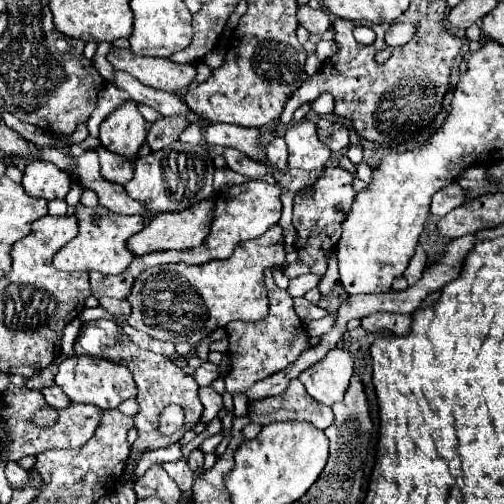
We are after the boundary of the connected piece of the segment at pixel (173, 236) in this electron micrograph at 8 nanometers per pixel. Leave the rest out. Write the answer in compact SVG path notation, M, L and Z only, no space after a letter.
M210 196L202 200L202 204L194 204L194 208L186 208L182 212L160 212L158 216L154 216L154 220L150 220L150 224L144 230L140 230L128 240L128 248L132 250L132 254L140 256L156 250L186 250L202 246L202 240L206 240L206 236L210 234L212 220L214 220L214 198Z

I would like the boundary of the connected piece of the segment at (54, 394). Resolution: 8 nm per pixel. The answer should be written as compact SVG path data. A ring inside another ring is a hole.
M52 384L52 386L46 386L46 388L42 390L42 394L44 394L46 402L48 402L50 406L54 406L54 408L66 408L66 406L70 404L68 396L66 396L66 394L62 392L62 388L58 388L56 384Z

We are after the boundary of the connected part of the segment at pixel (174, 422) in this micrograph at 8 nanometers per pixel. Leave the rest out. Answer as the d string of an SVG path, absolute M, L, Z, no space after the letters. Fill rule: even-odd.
M176 404L168 405L159 418L159 432L164 436L172 436L174 432L178 432L184 424L184 416L182 410Z

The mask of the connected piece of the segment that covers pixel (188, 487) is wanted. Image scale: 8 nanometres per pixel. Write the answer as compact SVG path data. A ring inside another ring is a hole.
M184 460L180 462L172 462L172 464L162 464L166 468L166 472L170 472L170 478L174 478L174 482L178 484L178 488L182 490L182 494L192 500L192 484L194 484L194 478L192 478L192 472L188 468L188 464Z

